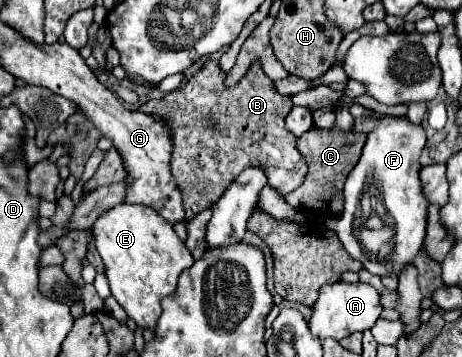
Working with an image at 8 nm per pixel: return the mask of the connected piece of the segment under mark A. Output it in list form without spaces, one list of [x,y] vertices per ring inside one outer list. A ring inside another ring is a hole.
[[[337,281],[333,285],[323,285],[317,303],[313,305],[313,315],[309,319],[311,331],[313,335],[317,335],[319,339],[343,339],[347,335],[351,335],[353,331],[365,331],[371,329],[375,325],[375,321],[381,315],[381,301],[379,301],[379,293],[373,285],[367,283],[343,283]]]

